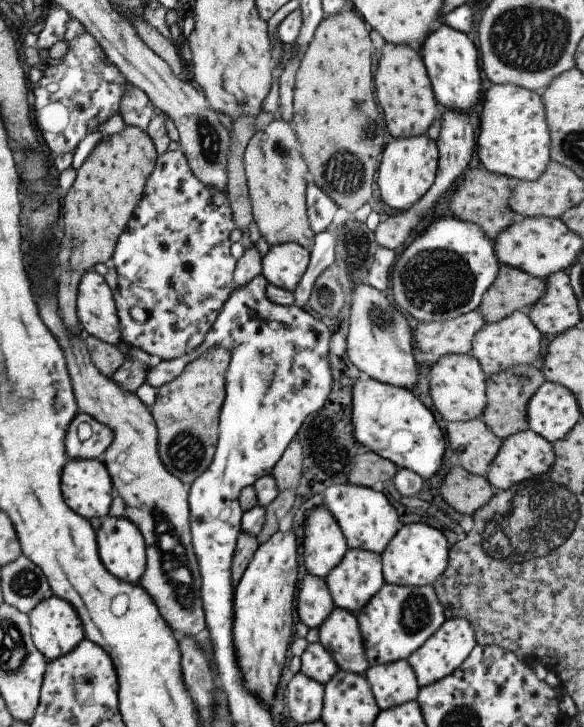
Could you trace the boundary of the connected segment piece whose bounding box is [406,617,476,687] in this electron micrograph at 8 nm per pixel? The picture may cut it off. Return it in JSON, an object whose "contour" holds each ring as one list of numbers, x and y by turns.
{"contour":[[459,617,448,618,406,661,414,672,418,686,422,687,453,672,475,645,474,632,469,622]]}

